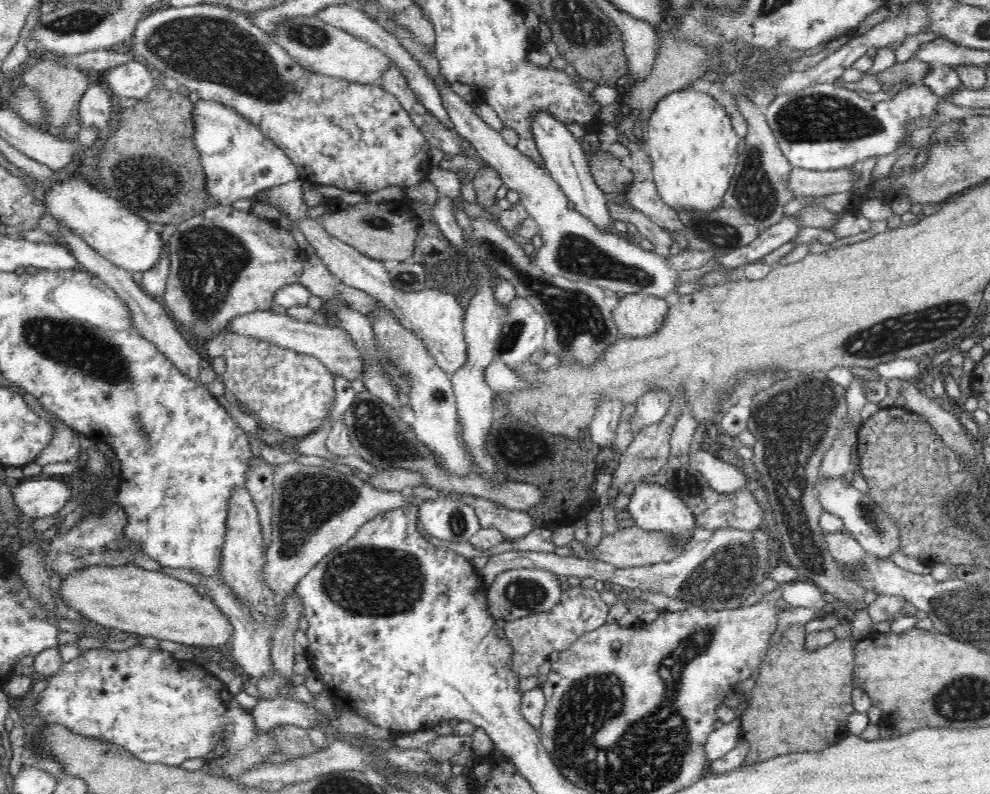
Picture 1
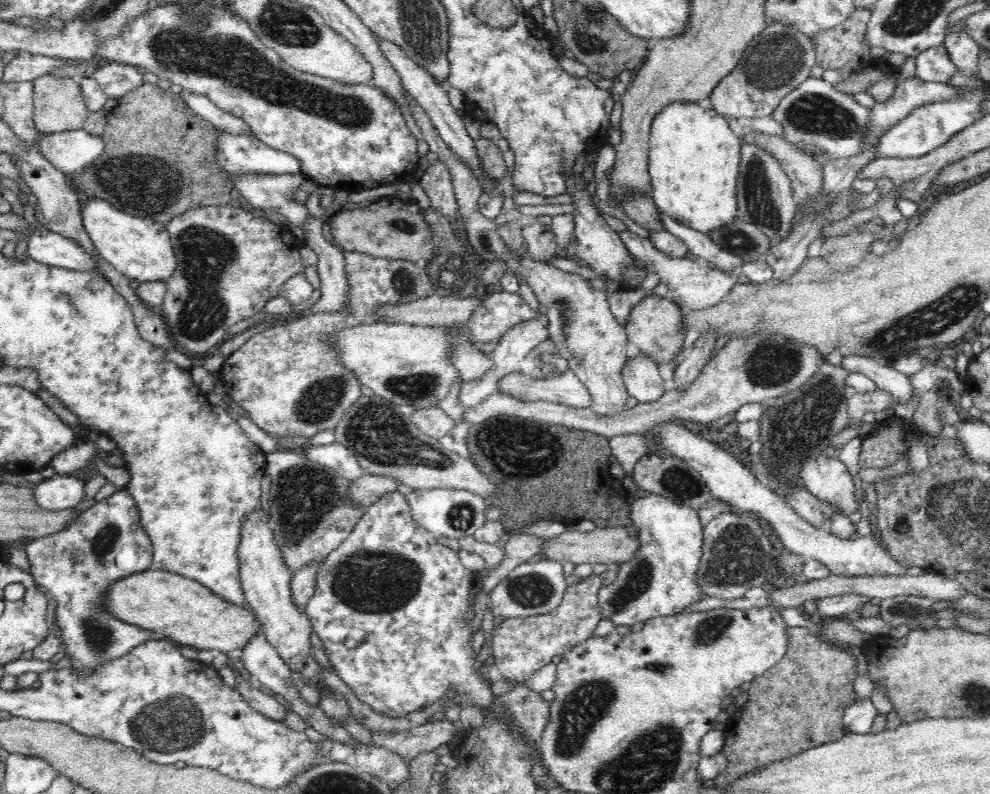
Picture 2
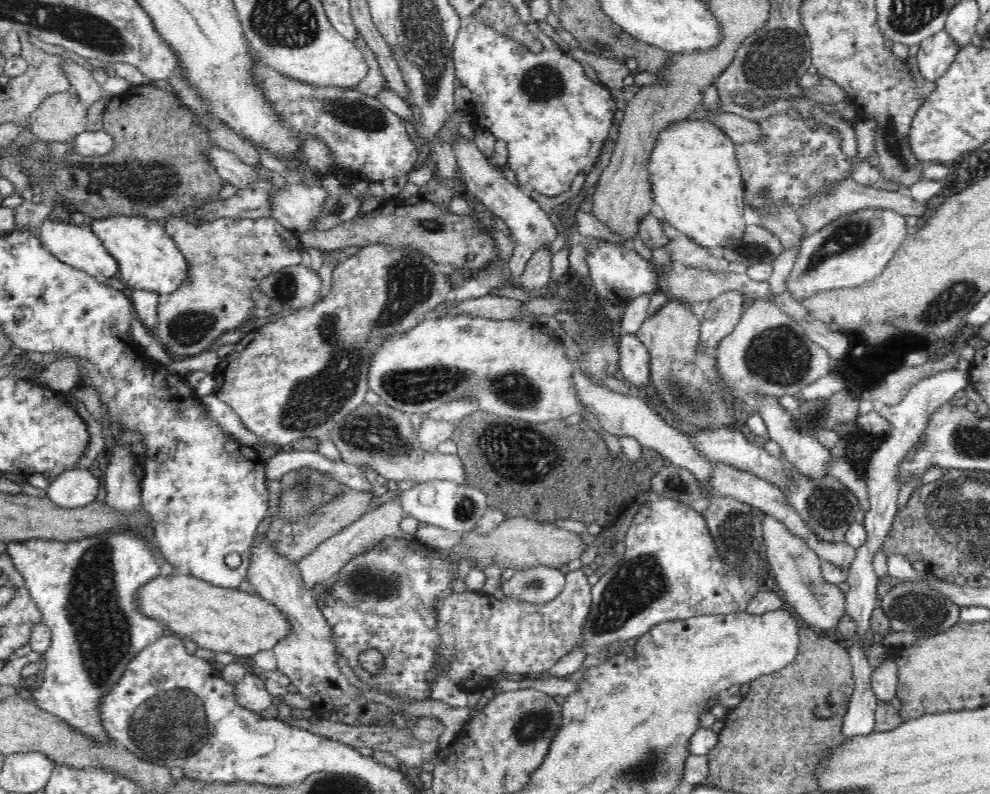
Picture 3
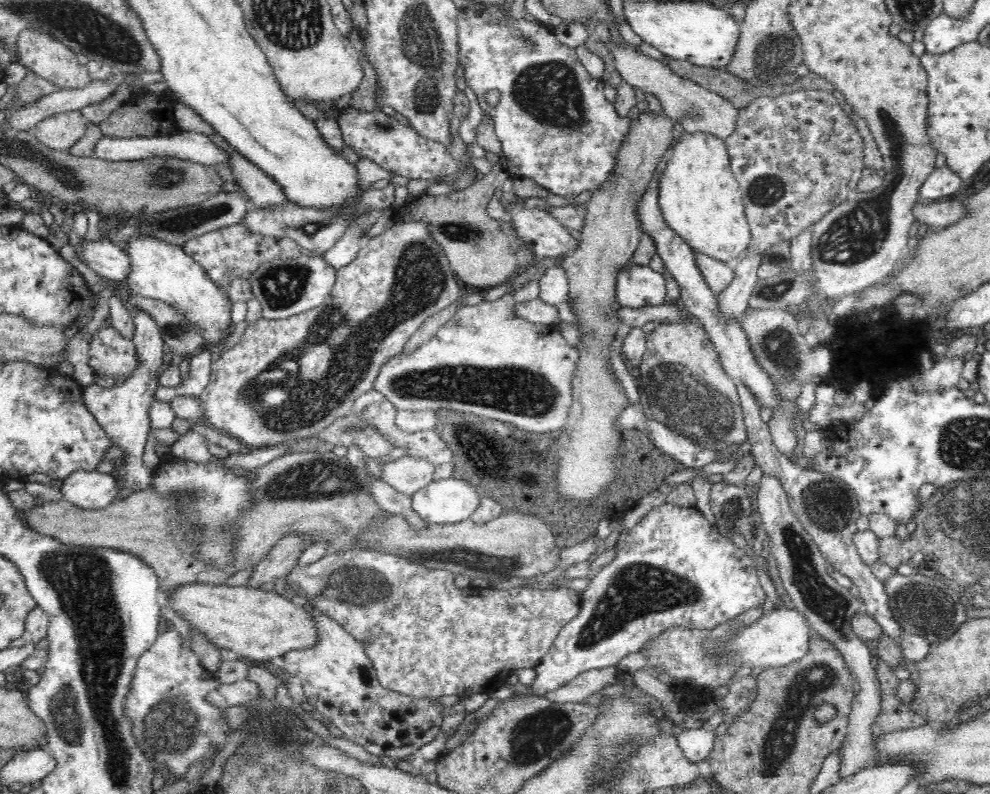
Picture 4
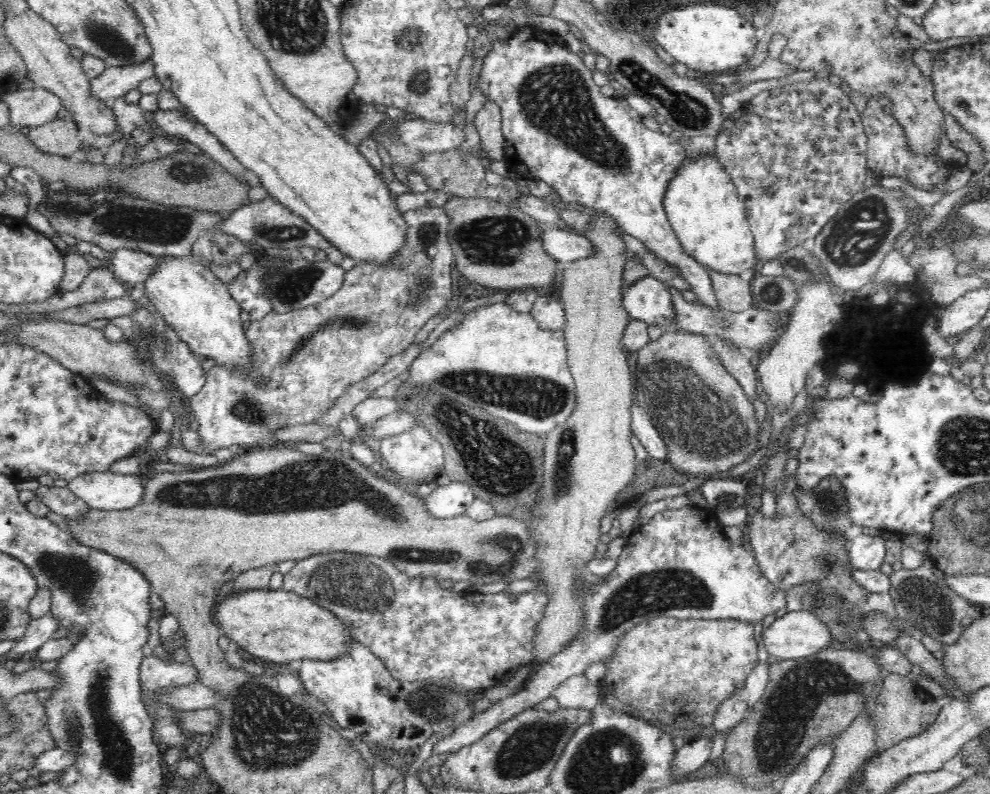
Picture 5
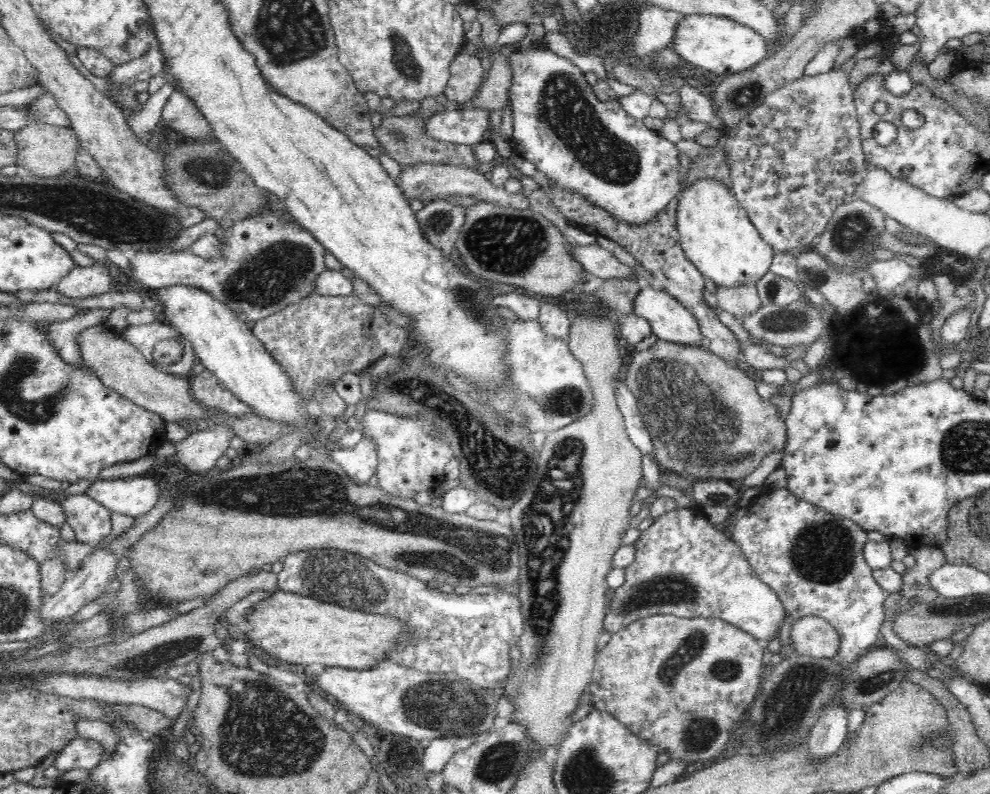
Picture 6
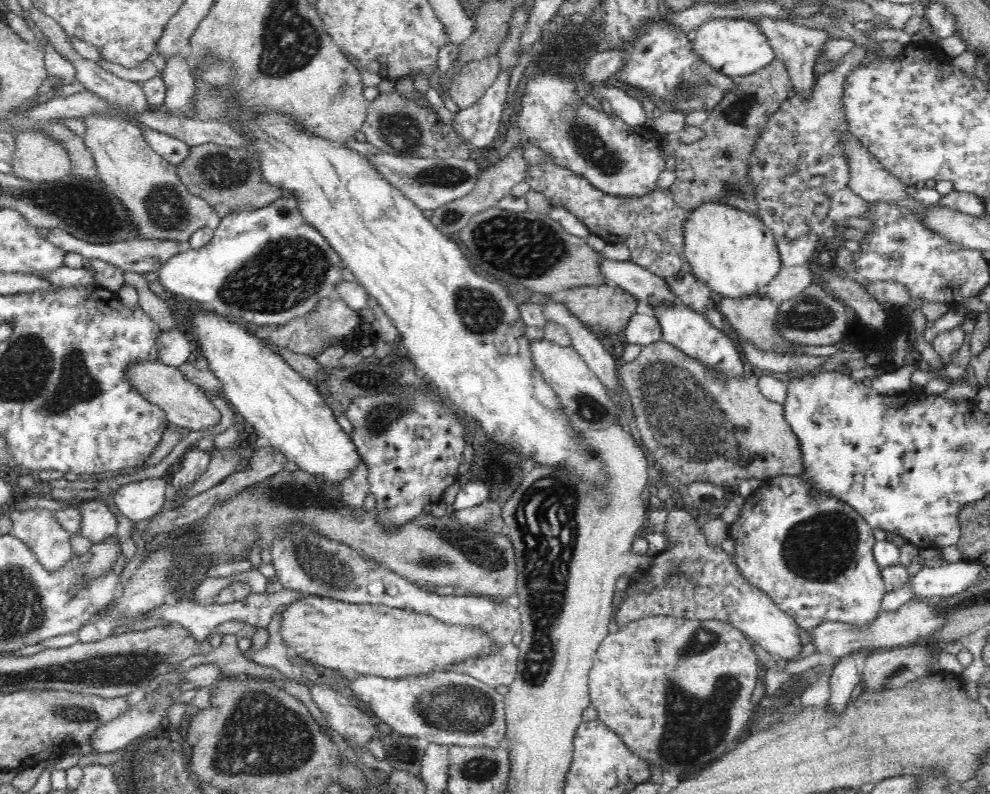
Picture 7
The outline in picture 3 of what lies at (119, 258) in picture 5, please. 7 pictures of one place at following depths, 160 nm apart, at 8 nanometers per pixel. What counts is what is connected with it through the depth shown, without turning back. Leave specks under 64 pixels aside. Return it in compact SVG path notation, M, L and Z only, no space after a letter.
M47 219L43 222L37 235L42 239L42 243L48 247L62 262L70 266L82 269L84 272L101 279L118 277L120 265L118 260L110 255L104 241L94 234L91 225L77 226L72 222L61 223Z

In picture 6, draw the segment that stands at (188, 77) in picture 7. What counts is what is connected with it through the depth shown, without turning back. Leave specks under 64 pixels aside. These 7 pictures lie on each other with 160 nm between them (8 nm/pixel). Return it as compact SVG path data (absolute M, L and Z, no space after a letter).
M180 88L174 92L163 107L161 124L168 124L174 131L186 138L212 140L211 127L195 101Z

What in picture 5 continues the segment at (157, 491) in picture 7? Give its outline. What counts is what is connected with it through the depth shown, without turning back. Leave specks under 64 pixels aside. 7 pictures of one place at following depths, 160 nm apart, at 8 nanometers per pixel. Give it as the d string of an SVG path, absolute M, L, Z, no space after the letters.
M109 470L82 474L67 486L92 509L102 511L128 511L138 507L146 493L140 474L116 474Z

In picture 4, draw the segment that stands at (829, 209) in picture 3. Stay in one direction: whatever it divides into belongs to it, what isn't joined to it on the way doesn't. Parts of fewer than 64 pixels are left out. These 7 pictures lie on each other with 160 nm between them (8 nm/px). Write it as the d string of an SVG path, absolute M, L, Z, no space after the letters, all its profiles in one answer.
M964 200L962 202L938 201L929 205L916 202L914 216L930 229L944 229L966 218L966 204Z

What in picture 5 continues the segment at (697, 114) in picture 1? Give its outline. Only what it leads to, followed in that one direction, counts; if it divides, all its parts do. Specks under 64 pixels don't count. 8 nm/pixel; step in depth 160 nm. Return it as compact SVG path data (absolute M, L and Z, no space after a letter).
M703 157L690 165L686 165L684 162L680 172L674 174L673 180L668 186L668 192L664 198L664 208L683 251L697 260L707 271L726 276L741 276L742 272L747 271L751 271L753 274L758 272L760 260L756 253L754 233L748 222L745 204L739 199L734 183L727 178L727 174L716 157Z

